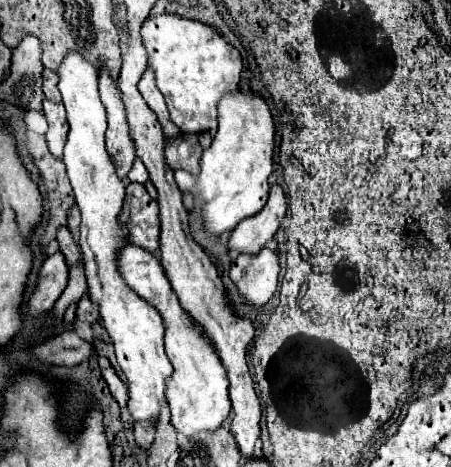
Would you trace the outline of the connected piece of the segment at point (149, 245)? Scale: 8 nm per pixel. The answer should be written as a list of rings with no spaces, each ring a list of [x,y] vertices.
[[[130,183],[126,187],[126,205],[120,221],[130,229],[130,243],[140,245],[150,253],[158,253],[158,203],[148,195],[144,185]]]

